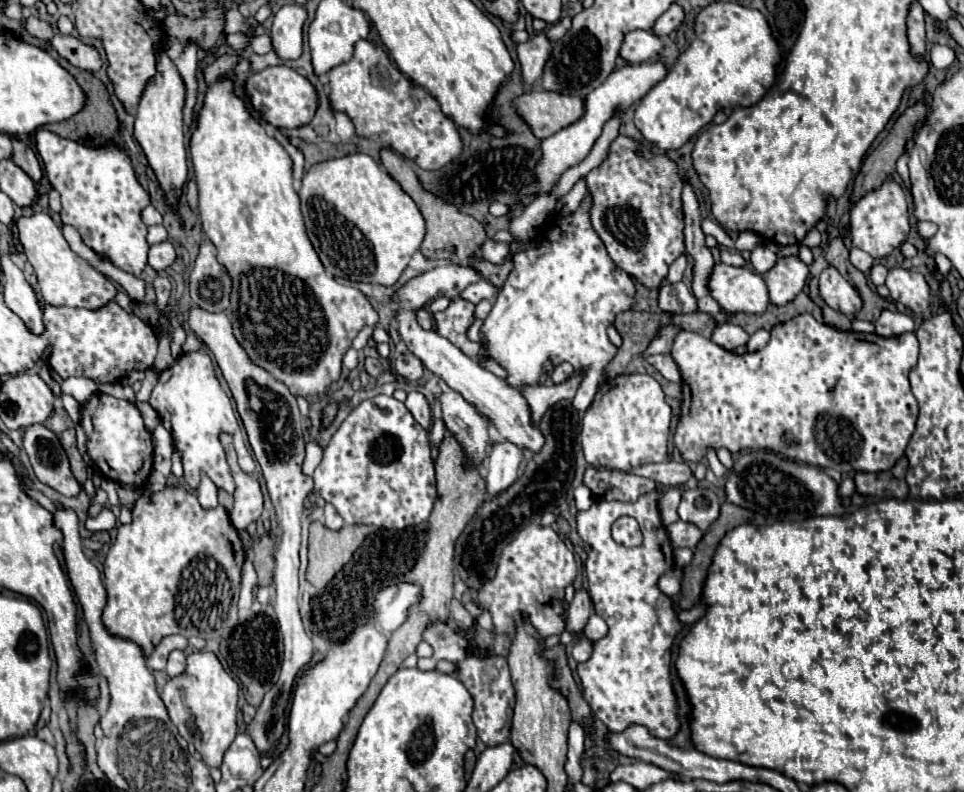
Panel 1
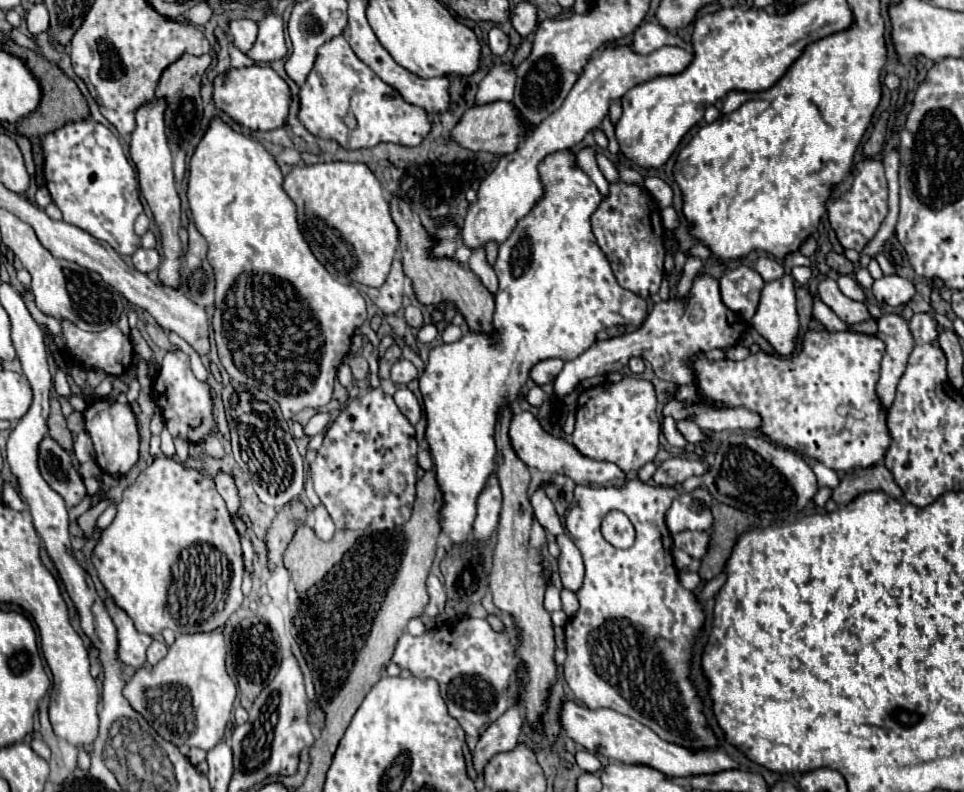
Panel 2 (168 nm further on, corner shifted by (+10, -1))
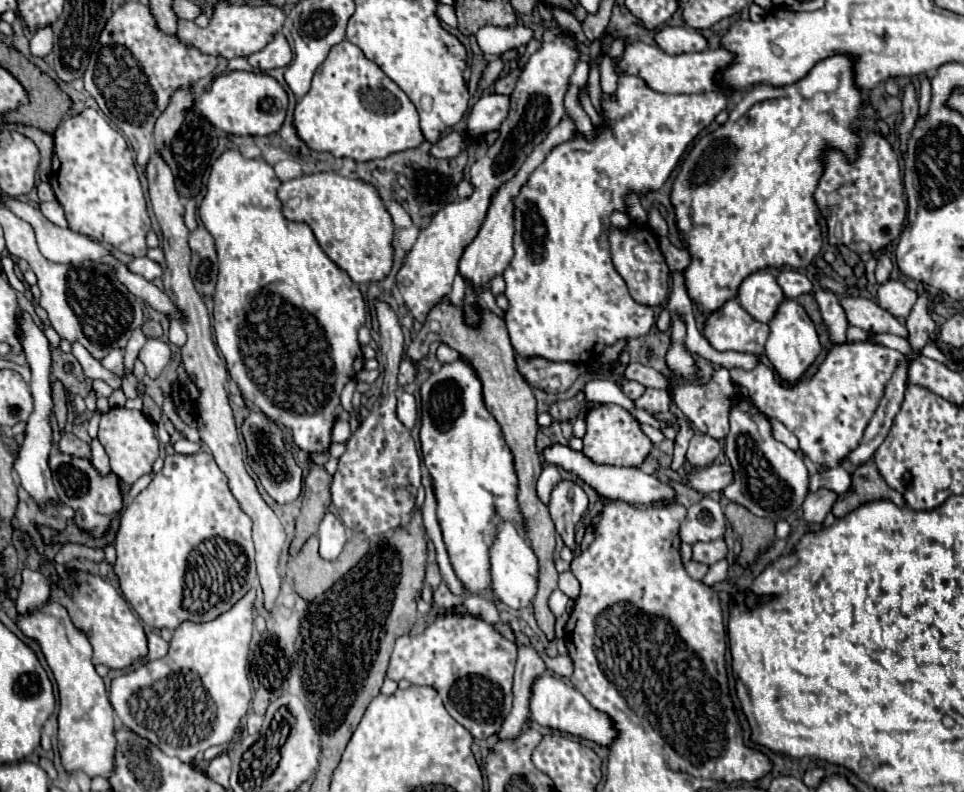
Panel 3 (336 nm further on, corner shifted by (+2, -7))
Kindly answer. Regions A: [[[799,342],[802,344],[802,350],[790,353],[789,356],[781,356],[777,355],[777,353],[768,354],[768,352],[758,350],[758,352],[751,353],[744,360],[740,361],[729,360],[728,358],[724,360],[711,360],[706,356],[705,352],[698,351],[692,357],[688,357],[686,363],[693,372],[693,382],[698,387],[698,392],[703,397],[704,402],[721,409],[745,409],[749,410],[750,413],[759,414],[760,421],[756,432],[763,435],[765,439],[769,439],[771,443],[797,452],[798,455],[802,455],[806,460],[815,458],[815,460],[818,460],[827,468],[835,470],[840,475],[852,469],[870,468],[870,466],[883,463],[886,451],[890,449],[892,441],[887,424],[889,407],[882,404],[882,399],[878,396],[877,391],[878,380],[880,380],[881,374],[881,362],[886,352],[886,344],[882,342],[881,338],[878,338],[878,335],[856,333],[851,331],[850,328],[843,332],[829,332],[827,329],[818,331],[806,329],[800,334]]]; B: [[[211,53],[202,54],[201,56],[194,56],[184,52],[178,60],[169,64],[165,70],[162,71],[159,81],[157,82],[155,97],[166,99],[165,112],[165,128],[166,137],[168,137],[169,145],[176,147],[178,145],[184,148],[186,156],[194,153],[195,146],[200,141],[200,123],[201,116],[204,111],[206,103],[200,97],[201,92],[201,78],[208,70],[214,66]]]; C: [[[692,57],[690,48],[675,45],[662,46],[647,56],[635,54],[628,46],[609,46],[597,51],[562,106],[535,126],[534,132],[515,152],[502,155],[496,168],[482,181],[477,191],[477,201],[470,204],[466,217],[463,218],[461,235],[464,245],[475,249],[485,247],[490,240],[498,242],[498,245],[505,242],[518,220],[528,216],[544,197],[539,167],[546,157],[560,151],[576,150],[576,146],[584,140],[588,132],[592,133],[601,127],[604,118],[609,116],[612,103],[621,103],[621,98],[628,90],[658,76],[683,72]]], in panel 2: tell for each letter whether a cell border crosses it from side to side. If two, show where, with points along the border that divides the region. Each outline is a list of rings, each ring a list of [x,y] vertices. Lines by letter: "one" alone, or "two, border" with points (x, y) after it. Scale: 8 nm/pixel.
A: one
B: one
C: one

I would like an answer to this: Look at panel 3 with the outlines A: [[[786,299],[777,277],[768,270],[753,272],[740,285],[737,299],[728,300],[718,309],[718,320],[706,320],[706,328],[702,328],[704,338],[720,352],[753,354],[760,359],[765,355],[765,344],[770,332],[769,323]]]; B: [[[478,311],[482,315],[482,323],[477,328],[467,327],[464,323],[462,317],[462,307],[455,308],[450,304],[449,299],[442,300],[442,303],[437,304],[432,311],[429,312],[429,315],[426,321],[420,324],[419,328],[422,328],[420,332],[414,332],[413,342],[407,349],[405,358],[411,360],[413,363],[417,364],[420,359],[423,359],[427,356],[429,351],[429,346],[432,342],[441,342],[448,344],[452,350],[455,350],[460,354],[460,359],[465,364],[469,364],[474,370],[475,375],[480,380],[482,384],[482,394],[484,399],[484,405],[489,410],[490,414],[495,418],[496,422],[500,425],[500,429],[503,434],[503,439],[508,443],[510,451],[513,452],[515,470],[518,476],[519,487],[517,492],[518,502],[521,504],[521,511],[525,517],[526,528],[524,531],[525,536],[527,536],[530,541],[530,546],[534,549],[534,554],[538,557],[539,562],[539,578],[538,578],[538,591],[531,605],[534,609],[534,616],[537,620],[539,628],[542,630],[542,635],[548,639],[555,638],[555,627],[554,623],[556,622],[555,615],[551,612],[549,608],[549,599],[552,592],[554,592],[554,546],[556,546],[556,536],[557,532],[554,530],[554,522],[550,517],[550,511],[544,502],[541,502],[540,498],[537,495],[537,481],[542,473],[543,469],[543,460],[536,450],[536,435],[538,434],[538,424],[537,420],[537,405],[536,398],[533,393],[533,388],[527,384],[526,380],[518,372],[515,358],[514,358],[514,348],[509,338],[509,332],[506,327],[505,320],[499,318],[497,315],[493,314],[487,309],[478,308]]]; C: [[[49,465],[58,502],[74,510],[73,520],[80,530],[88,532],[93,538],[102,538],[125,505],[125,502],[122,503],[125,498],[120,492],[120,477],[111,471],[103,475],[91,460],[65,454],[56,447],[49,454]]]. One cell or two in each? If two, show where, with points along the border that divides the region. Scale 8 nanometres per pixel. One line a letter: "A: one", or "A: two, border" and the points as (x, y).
A: two, border (737, 299), (753, 317), (768, 323)
B: one
C: one

